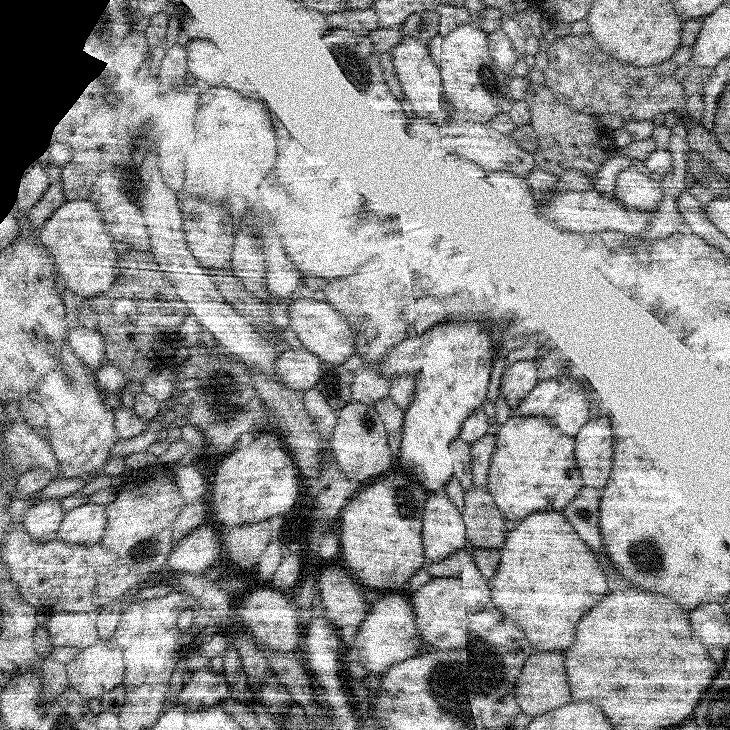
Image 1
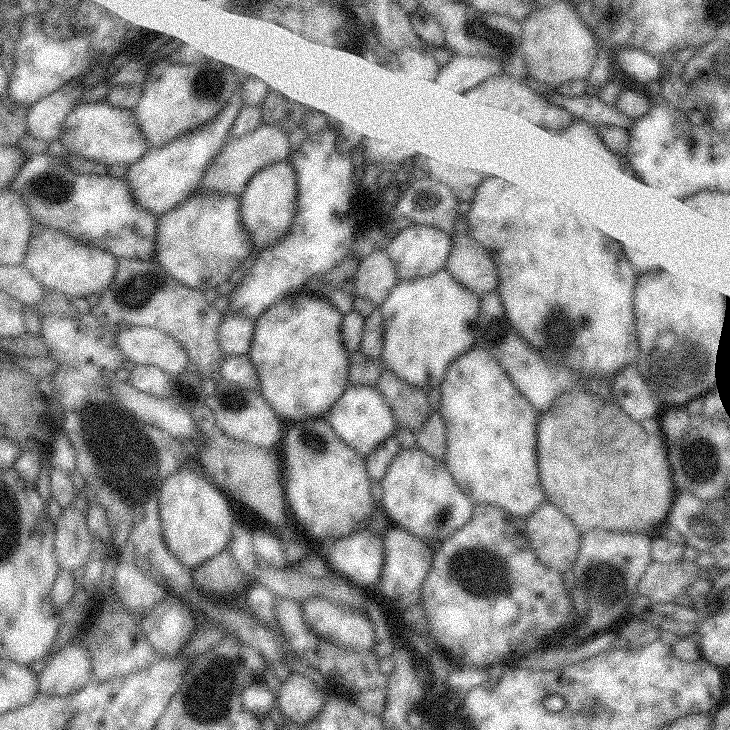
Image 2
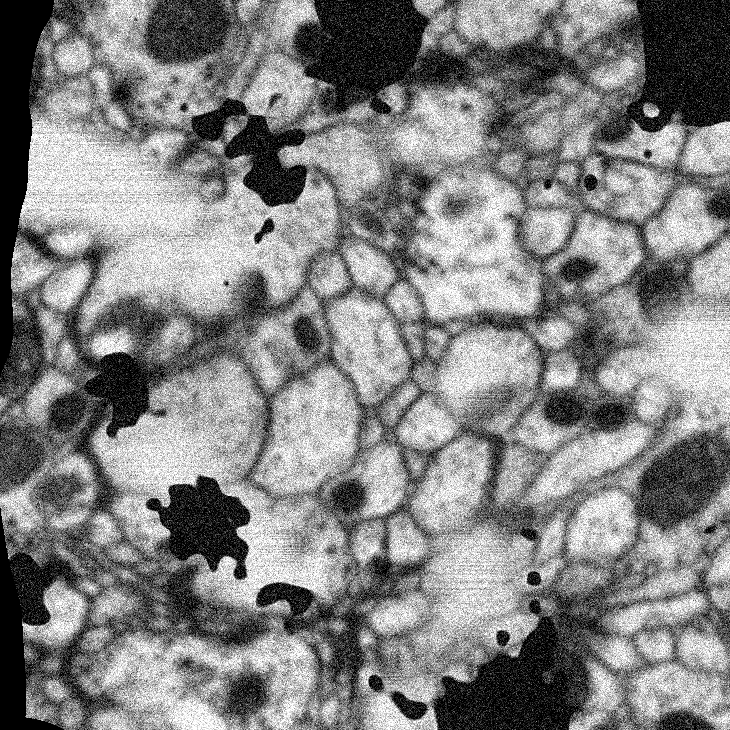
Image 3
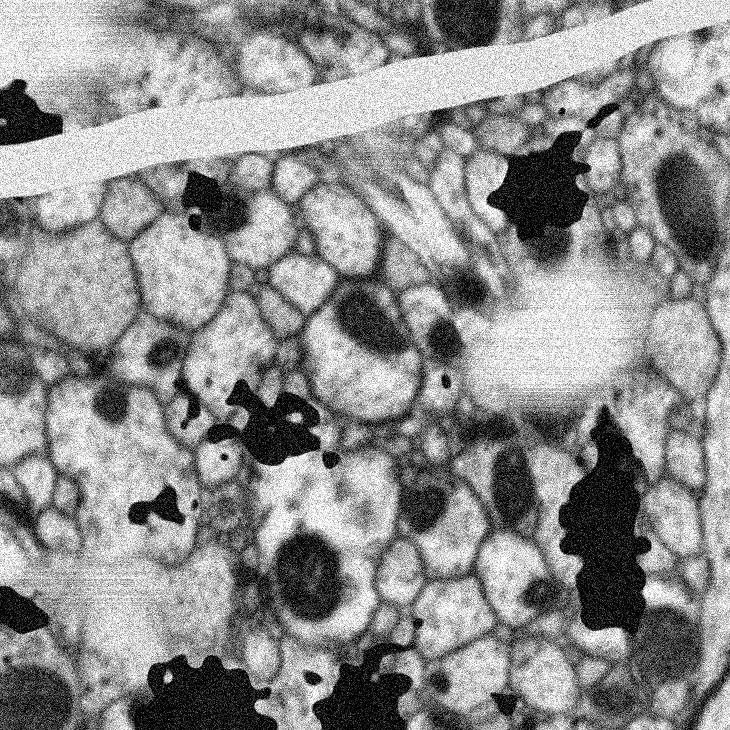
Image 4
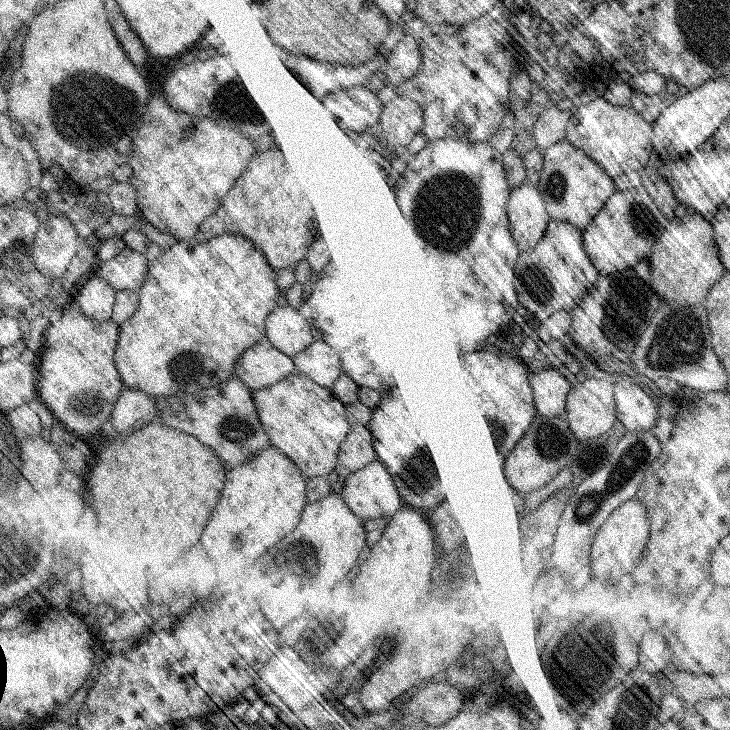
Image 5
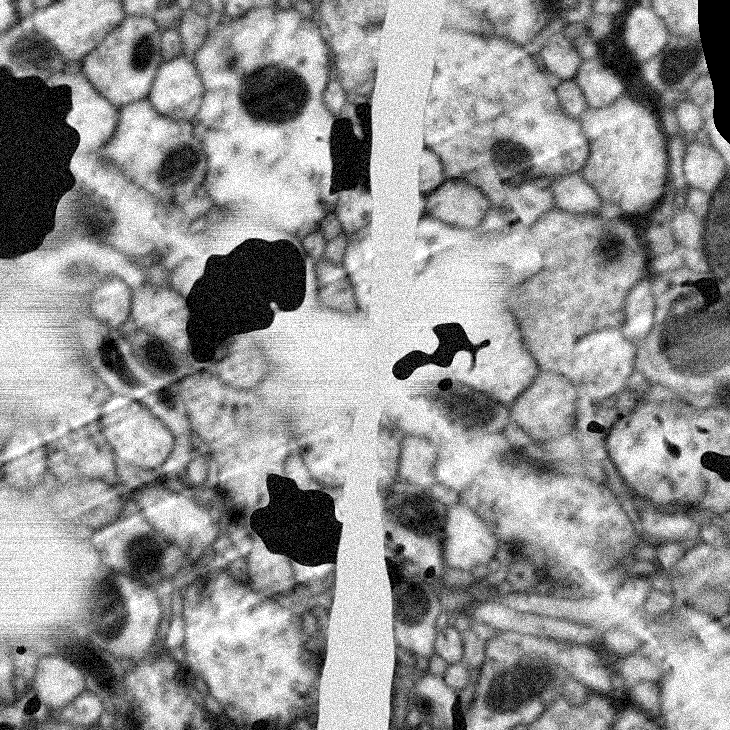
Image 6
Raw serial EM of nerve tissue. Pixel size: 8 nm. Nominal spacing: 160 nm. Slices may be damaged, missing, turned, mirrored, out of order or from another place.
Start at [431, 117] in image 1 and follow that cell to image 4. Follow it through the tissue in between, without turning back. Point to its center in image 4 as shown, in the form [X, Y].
[539, 668]

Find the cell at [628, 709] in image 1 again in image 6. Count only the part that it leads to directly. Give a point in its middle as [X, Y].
[567, 276]

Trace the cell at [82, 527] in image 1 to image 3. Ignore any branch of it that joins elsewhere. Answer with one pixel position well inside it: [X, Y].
[699, 645]

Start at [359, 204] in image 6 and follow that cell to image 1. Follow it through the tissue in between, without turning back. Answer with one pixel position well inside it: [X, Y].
[516, 383]

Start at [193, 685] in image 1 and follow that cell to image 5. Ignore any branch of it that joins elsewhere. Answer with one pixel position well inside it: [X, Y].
[436, 703]

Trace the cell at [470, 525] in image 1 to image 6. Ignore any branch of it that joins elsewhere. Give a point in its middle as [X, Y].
[334, 292]

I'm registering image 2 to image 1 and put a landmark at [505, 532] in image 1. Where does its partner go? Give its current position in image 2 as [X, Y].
[437, 407]

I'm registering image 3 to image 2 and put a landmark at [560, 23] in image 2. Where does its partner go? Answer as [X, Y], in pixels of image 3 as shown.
[271, 77]

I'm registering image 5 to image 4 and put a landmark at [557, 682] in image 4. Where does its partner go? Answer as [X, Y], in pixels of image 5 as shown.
[684, 129]

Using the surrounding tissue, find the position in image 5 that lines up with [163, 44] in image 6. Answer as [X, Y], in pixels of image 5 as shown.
[541, 160]

